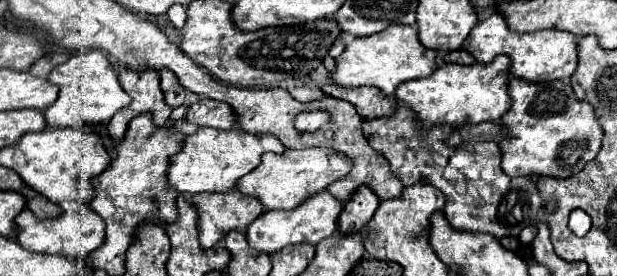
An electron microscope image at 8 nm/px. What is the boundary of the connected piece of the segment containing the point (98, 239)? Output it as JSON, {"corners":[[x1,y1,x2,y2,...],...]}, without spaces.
{"corners":[[78,206,78,210,72,214,62,212,60,216,48,218,48,220,38,220,32,214,32,210,24,208,18,214,16,224,18,224,18,238,16,240,26,250,42,252,42,254,62,254,62,256,72,256,78,260,92,254,96,248,100,248,104,242,104,234,106,234,106,224,102,222,102,218,94,212,90,212,86,206]]}

